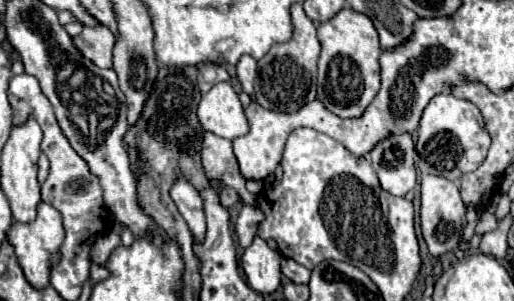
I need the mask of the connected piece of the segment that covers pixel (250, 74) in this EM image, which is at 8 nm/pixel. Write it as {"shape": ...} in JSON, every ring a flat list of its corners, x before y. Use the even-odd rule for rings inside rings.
{"shape":[[241,56,239,64,237,64,237,78,243,86,243,90,253,96,253,82,257,76,257,60,253,60,251,56]]}

